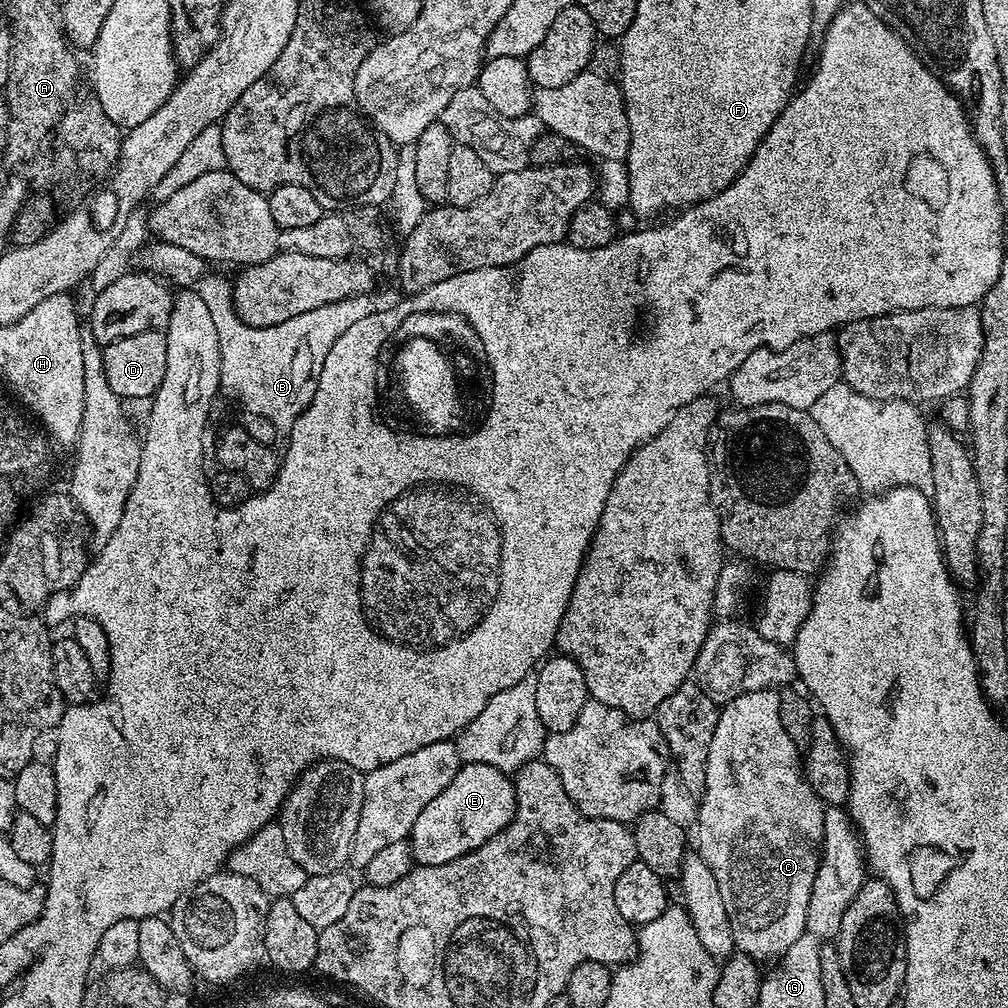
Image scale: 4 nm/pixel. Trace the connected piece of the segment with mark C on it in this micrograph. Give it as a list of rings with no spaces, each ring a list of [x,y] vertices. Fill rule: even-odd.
[[[763,688],[753,692],[744,692],[738,698],[734,698],[729,704],[719,709],[720,717],[718,726],[714,726],[714,738],[710,738],[710,754],[706,754],[706,786],[704,795],[699,801],[696,810],[696,844],[698,853],[705,860],[706,865],[713,871],[714,879],[718,882],[718,891],[721,894],[722,903],[726,908],[726,916],[733,930],[733,942],[735,951],[745,956],[751,956],[757,962],[775,961],[783,956],[794,942],[804,932],[806,926],[806,914],[810,906],[810,890],[814,890],[814,878],[818,874],[824,844],[823,816],[825,804],[816,797],[816,791],[808,785],[802,771],[802,752],[794,742],[790,742],[790,734],[782,727],[782,718],[778,714],[778,702],[780,692],[776,688]]]

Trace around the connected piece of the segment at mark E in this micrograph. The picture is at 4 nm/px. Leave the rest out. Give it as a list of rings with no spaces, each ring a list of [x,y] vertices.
[[[464,764],[458,774],[454,774],[454,782],[434,798],[434,802],[426,802],[426,810],[418,814],[418,822],[414,822],[410,843],[412,859],[420,866],[442,866],[446,862],[454,862],[454,858],[462,858],[478,846],[490,842],[494,834],[506,830],[506,826],[516,813],[516,785],[509,773],[485,764]]]

